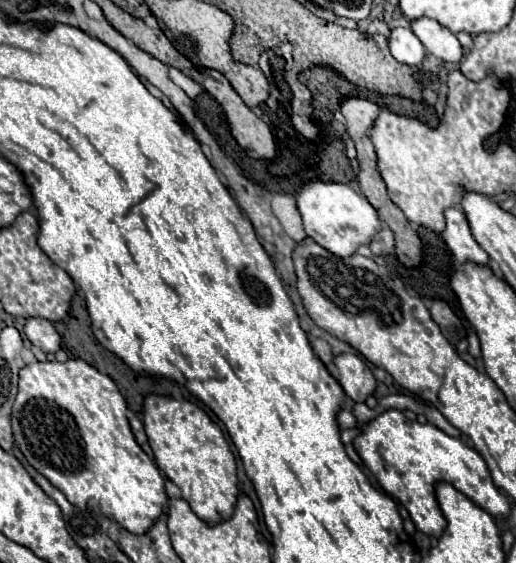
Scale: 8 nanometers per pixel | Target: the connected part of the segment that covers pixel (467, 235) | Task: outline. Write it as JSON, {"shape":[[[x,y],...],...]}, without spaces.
{"shape":[[[445,208],[445,230],[439,234],[451,253],[454,264],[462,264],[465,260],[477,262],[477,264],[489,264],[489,256],[471,236],[469,224],[465,222],[465,216],[459,208]]]}

